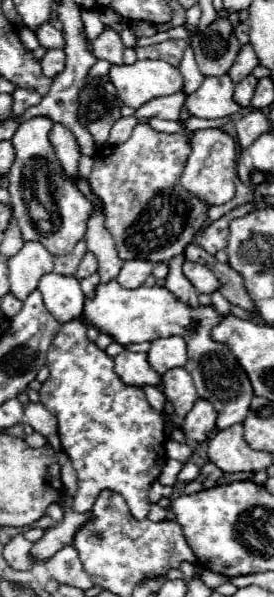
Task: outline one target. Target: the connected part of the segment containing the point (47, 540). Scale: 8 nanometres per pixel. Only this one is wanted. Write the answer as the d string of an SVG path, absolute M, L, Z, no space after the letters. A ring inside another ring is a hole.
M67 508L67 514L61 522L57 522L53 528L47 528L43 532L43 536L33 542L33 548L31 548L31 556L43 564L47 562L57 550L61 550L63 546L71 544L73 542L73 536L75 536L75 530L79 530L79 526L83 522L87 522L89 514L75 514L73 510Z

